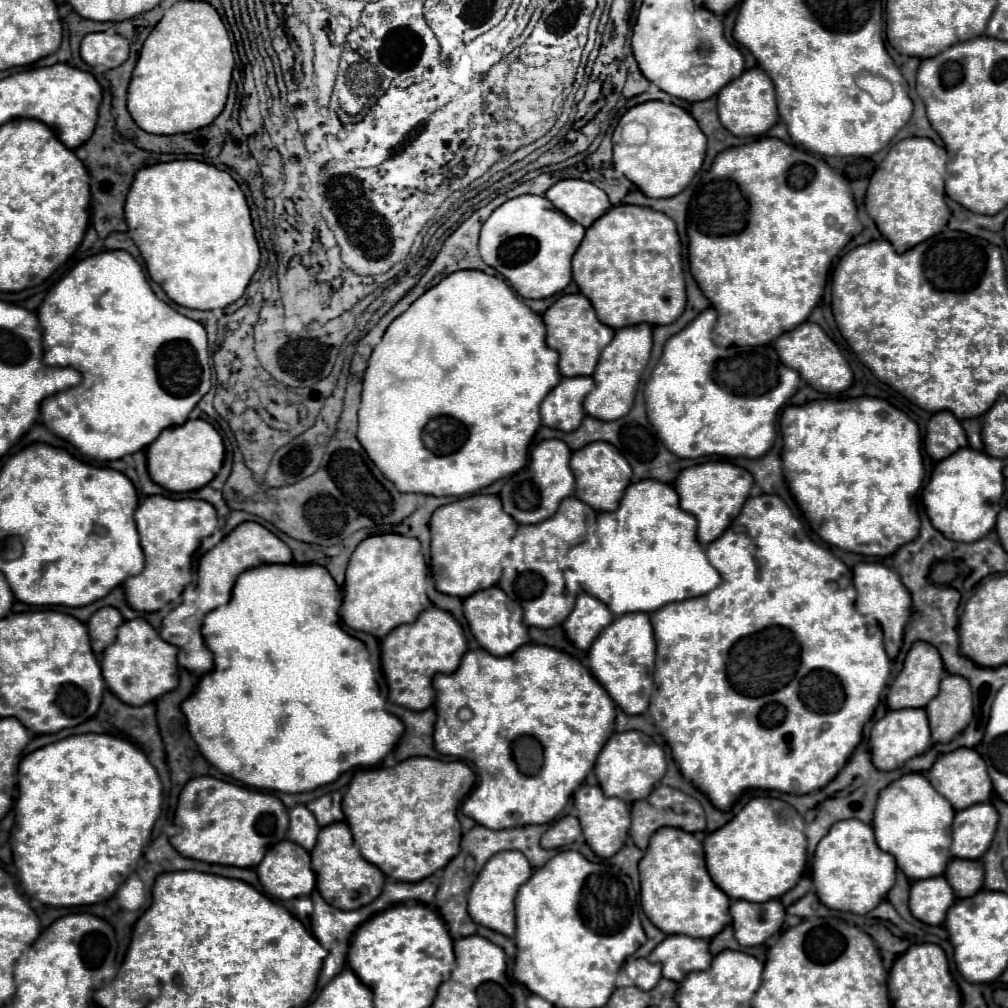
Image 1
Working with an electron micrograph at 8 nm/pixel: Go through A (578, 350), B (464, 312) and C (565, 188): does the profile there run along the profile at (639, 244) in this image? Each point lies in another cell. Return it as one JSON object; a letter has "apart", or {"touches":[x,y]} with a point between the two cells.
{"A":{"touches":[595,312]},"B":"apart","C":{"touches":[600,215]}}

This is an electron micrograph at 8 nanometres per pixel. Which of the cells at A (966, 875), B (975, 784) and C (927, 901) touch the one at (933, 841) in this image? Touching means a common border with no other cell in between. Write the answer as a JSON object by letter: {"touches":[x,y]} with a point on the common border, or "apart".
{"A":{"touches":[946,866]},"B":{"touches":[938,792]},"C":{"touches":[927,876]}}

